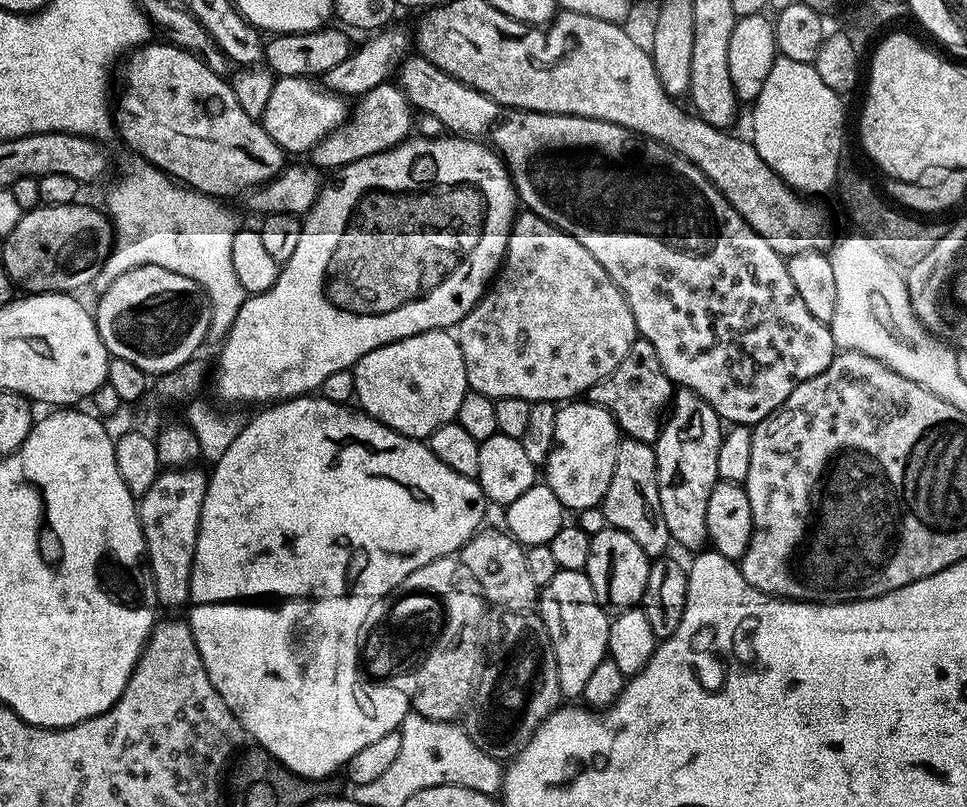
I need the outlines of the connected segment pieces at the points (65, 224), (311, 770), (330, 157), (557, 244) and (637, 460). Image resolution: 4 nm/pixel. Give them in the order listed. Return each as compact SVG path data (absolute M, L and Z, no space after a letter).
M77 202L62 206L35 206L23 213L14 230L3 241L4 260L2 266L10 274L13 285L25 288L25 293L67 292L75 293L75 288L87 289L91 285L99 268L103 266L114 243L112 221L103 211L91 208L88 204Z
M309 394L306 396L293 396L291 400L273 403L271 406L265 407L252 421L245 423L240 429L240 433L234 438L234 442L230 443L230 448L226 450L226 454L222 458L218 458L212 465L212 472L208 476L208 485L206 486L206 498L202 502L202 514L200 515L200 529L198 530L198 542L196 543L196 553L194 554L194 566L192 567L192 599L190 601L192 613L186 616L187 622L192 627L194 634L194 642L198 646L198 654L202 658L202 662L206 666L206 674L210 674L210 682L214 686L214 690L218 690L218 694L222 698L222 702L226 702L226 706L238 718L238 722L243 726L245 733L249 737L252 736L259 744L259 747L265 748L275 760L281 760L286 767L292 772L297 772L299 776L307 776L309 778L328 778L336 771L343 769L347 765L350 758L354 758L354 754L358 754L358 750L370 746L370 742L375 742L377 738L382 738L382 734L390 734L397 731L400 723L404 720L404 715L410 710L410 696L407 691L403 692L400 688L395 688L392 682L377 682L371 678L365 678L362 675L362 633L365 631L364 623L368 620L368 615L372 612L372 607L379 602L383 596L391 597L395 588L399 589L403 585L404 579L410 574L414 574L414 570L418 570L418 566L426 566L426 562L434 562L443 556L451 556L459 553L463 544L467 542L471 536L475 536L478 526L485 523L484 520L484 504L486 505L486 497L484 491L480 488L479 480L458 474L454 470L450 470L450 466L446 466L446 462L441 462L438 458L434 458L432 451L428 449L427 443L423 439L403 436L394 430L390 430L382 422L378 422L372 416L367 416L362 410L357 411L355 407L348 404L335 404L330 402L326 397L319 394Z
M385 82L374 86L351 105L348 119L331 132L322 142L312 147L311 163L317 169L339 170L358 158L370 158L372 154L385 152L409 139L414 128L414 109L395 83Z
M524 210L517 215L512 222L510 238L508 239L508 249L504 255L504 262L499 272L496 273L496 279L492 281L484 297L462 318L460 323L454 329L454 335L458 346L462 350L462 362L466 362L466 378L468 379L469 389L478 394L486 394L498 401L502 398L526 398L530 401L550 400L553 402L571 402L577 398L583 397L600 380L606 379L612 371L626 358L630 346L638 339L634 314L630 314L630 306L622 294L622 290L598 266L598 258L578 242L570 234L566 234L560 228L555 228L553 224L547 224L540 216L535 216L530 211Z
M627 438L618 446L618 462L614 462L614 478L610 478L610 490L604 495L605 521L611 527L622 530L642 546L650 558L660 558L670 545L666 530L666 518L662 518L662 506L658 502L658 474L656 473L656 449L646 442Z

